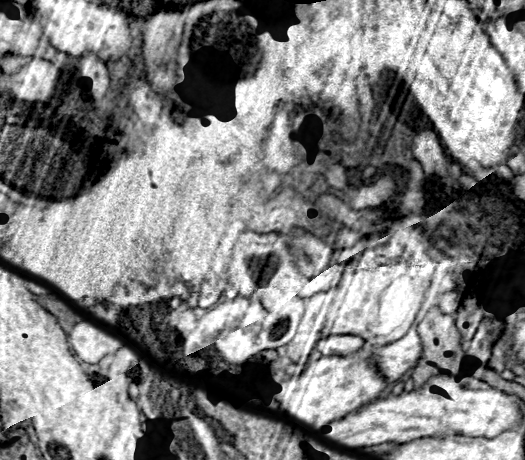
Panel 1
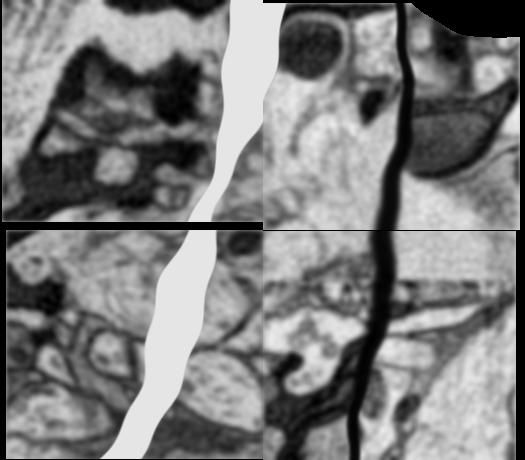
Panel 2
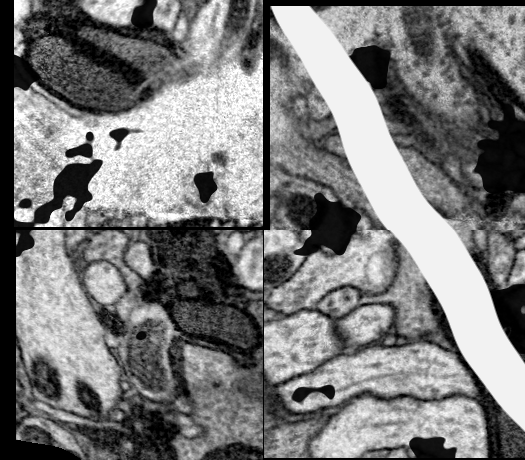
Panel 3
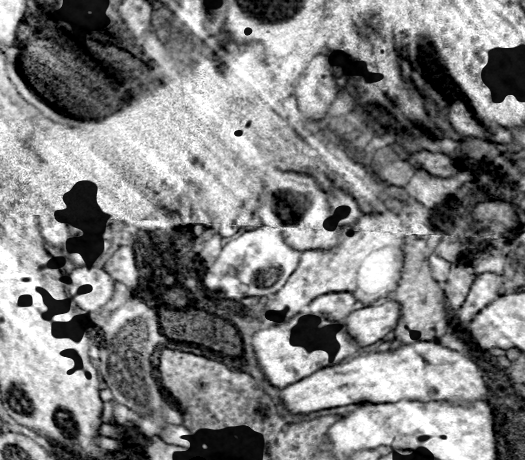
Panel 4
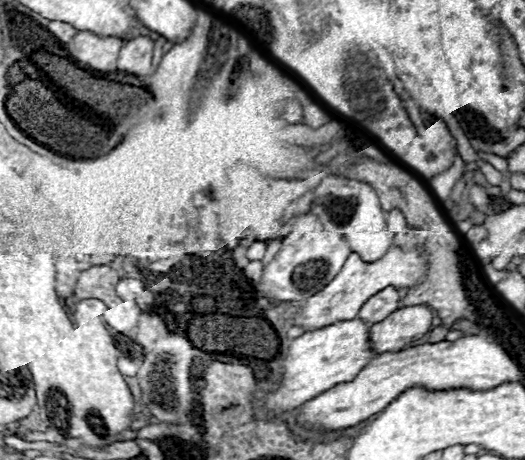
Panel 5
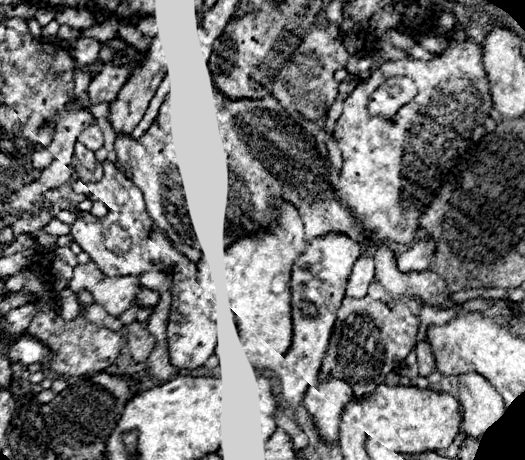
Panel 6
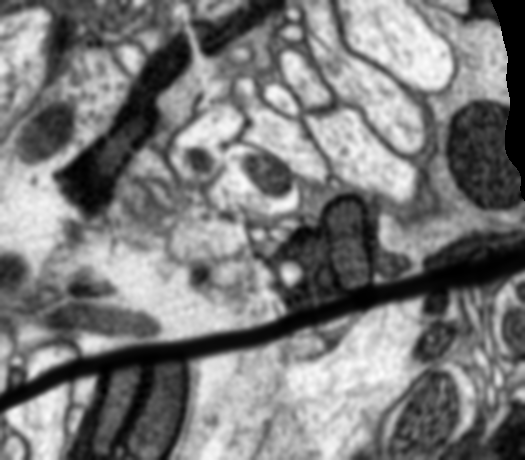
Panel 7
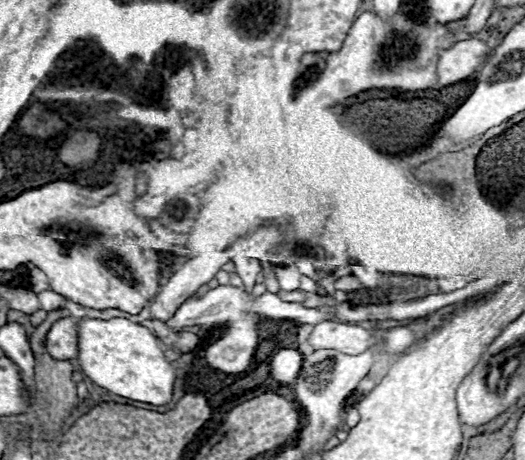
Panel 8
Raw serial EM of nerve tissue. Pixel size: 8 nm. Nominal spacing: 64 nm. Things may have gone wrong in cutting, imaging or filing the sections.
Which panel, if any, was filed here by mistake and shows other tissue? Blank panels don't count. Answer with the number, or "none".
6

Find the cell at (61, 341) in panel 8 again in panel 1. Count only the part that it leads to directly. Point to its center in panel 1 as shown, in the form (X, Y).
(394, 360)

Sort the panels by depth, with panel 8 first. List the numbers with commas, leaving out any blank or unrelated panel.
8, 2, 1, 4, 3, 5, 7

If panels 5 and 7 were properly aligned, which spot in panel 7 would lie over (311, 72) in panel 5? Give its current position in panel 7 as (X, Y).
(31, 200)

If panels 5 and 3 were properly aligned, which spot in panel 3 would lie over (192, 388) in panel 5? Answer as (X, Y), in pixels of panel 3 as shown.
(170, 364)

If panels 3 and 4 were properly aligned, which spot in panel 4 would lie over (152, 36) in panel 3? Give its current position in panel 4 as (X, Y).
(125, 46)

